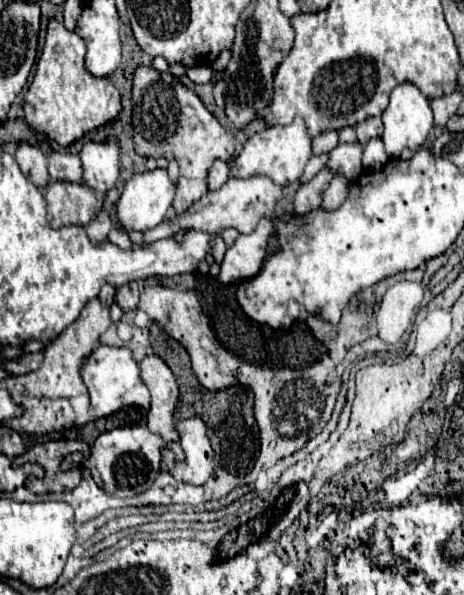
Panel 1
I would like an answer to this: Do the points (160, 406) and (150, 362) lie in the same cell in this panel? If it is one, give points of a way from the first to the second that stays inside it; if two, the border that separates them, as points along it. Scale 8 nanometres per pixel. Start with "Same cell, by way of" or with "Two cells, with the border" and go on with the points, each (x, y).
Same cell, by way of (161, 383)

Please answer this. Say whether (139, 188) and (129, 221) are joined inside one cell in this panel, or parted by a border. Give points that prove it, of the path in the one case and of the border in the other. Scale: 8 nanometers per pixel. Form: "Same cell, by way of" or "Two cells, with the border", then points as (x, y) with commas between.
Same cell, by way of (138, 206)

